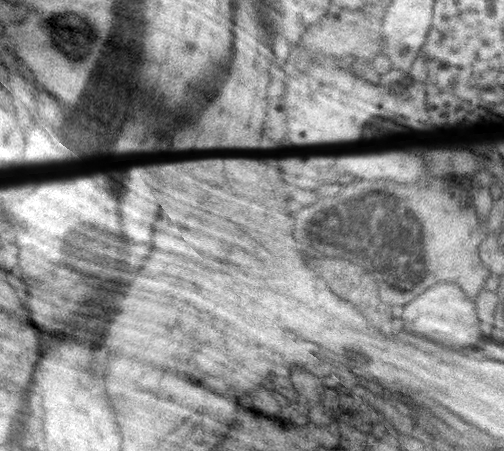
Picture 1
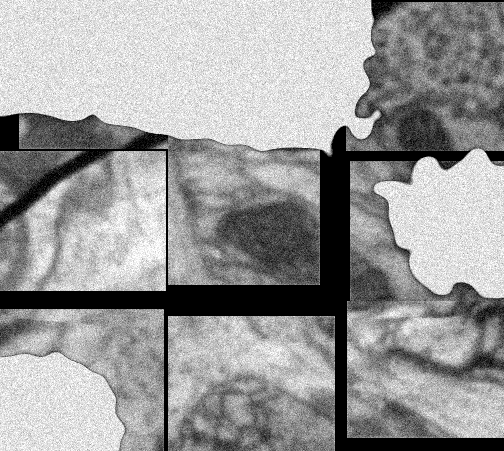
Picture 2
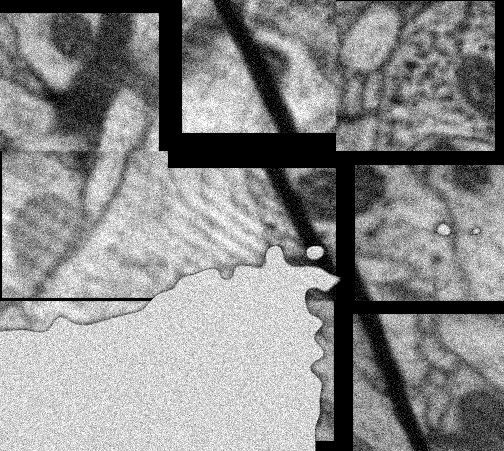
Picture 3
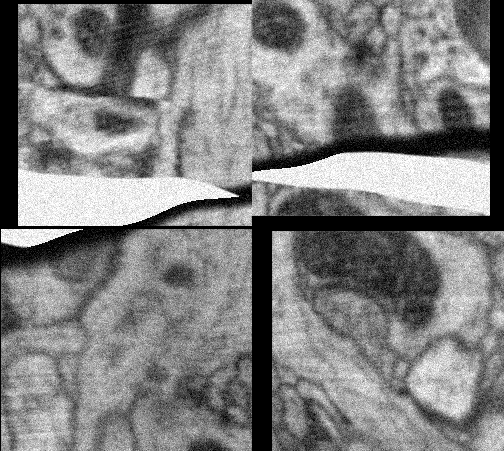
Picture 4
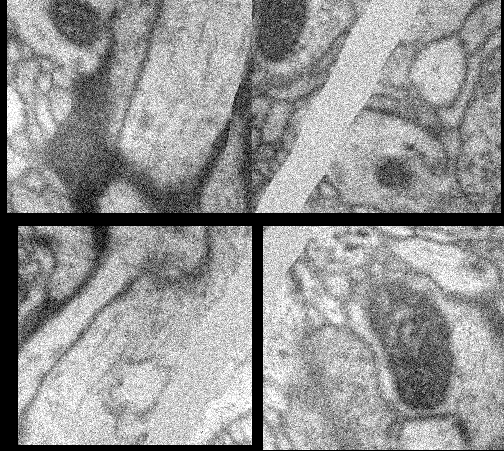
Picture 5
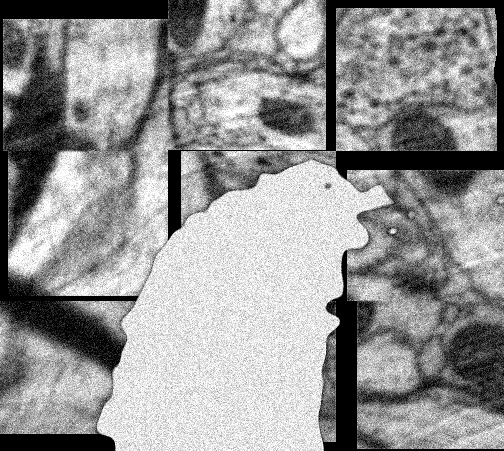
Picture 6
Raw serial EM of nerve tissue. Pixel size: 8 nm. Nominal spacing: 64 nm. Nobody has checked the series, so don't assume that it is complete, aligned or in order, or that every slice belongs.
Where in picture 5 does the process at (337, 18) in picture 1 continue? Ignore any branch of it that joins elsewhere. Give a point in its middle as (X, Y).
(395, 69)

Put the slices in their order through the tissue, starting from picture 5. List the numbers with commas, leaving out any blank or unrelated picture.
5, 6, 2, 1, 3, 4

